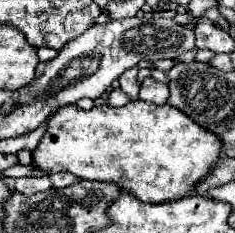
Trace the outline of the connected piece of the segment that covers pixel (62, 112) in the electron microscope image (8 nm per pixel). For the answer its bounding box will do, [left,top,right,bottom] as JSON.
[31,100,219,202]

